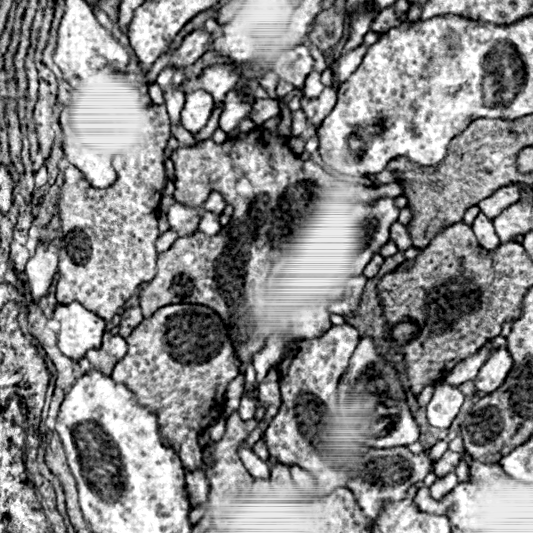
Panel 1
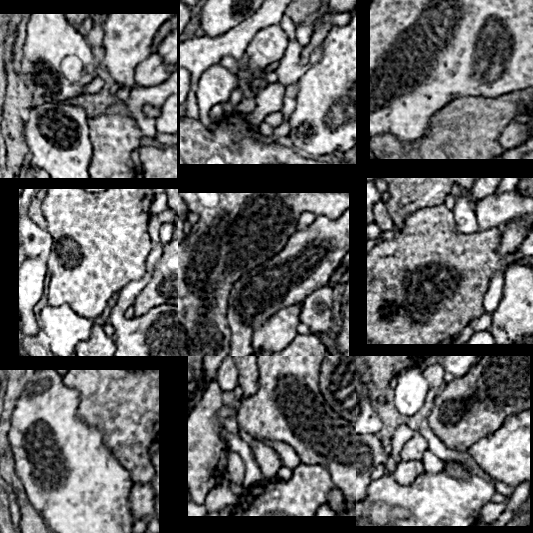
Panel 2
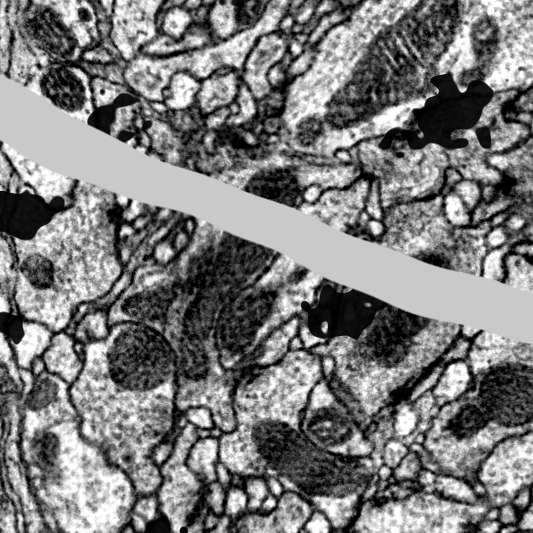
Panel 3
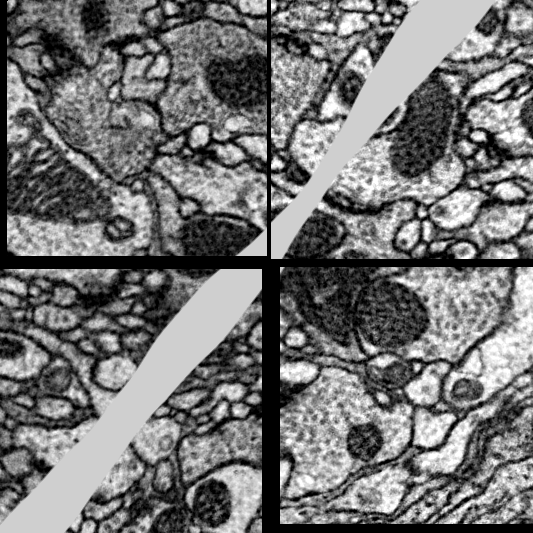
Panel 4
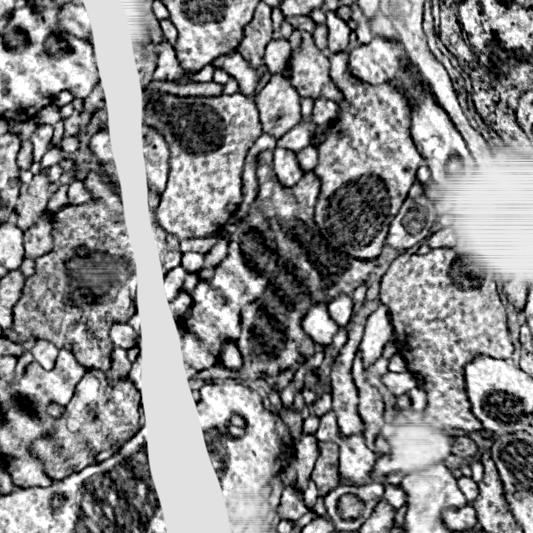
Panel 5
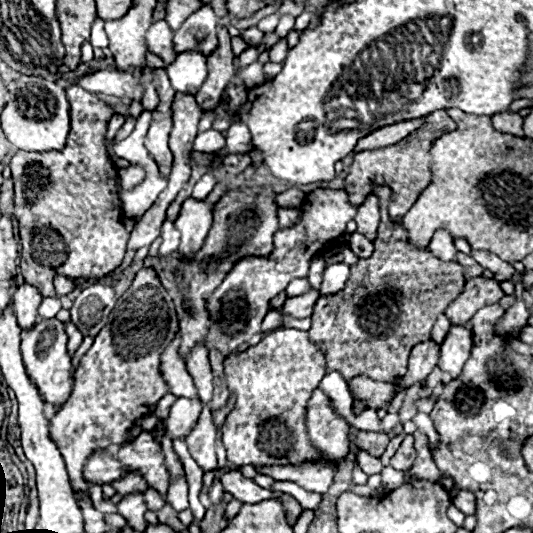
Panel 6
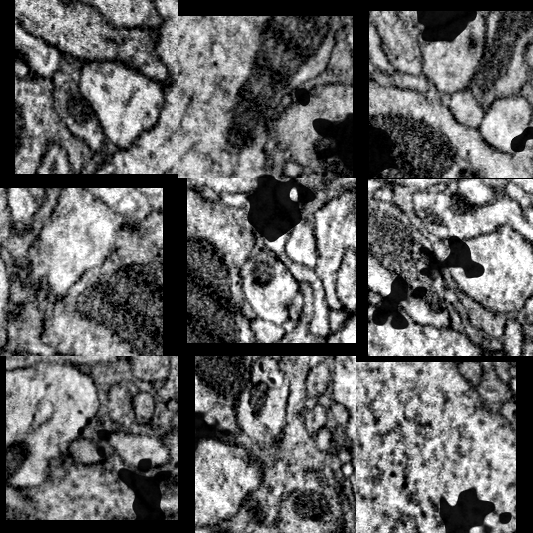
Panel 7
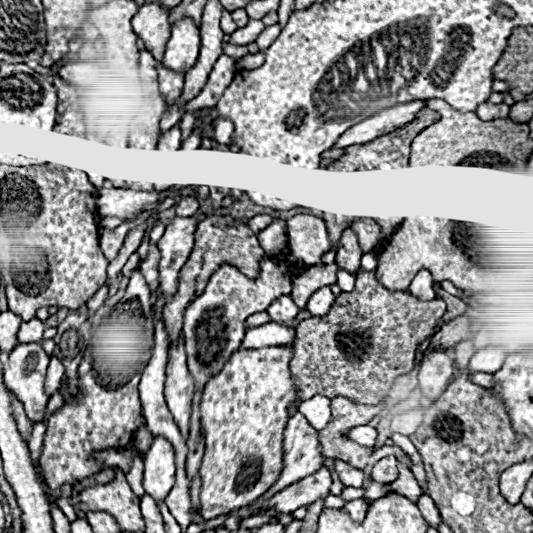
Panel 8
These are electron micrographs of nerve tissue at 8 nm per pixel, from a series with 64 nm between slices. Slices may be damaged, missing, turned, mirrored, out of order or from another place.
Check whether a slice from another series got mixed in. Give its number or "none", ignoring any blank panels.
7

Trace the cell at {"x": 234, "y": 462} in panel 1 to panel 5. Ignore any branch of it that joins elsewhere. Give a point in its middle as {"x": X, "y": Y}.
{"x": 309, "y": 69}

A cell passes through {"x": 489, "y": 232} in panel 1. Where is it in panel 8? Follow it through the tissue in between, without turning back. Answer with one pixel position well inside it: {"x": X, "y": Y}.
{"x": 423, "y": 287}

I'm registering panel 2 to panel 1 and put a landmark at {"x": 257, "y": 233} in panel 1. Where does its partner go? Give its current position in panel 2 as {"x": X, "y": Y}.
{"x": 224, "y": 241}

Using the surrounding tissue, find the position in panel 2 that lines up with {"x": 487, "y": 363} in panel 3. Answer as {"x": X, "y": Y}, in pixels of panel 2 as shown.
{"x": 506, "y": 332}

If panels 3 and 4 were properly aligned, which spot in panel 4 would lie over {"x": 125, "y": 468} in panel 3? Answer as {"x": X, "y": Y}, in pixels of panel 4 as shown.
{"x": 501, "y": 273}

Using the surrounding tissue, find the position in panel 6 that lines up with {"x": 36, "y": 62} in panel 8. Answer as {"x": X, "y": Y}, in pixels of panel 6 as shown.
{"x": 47, "y": 71}

